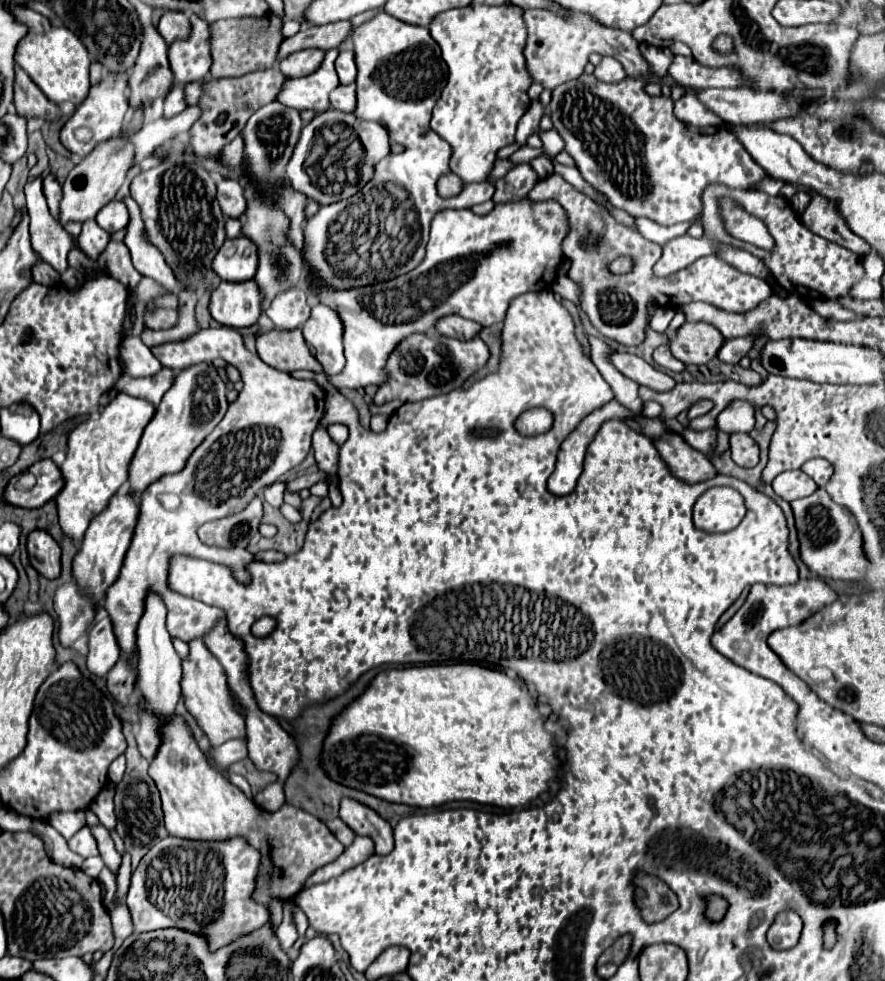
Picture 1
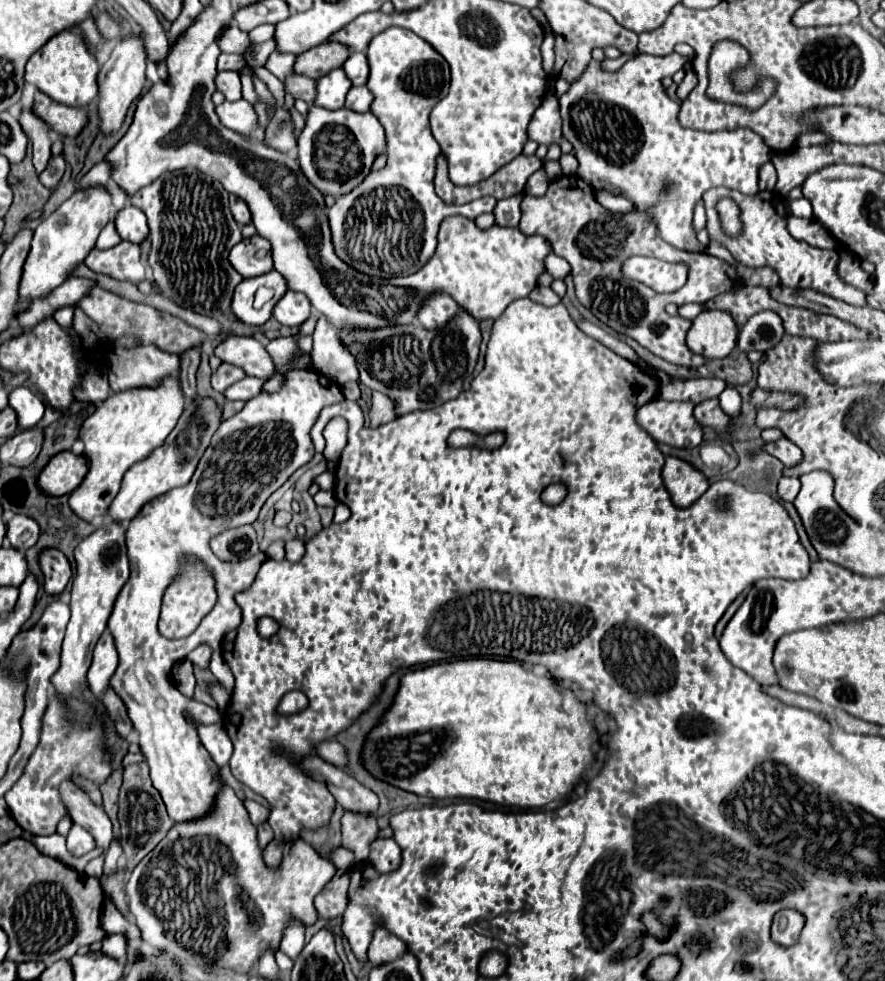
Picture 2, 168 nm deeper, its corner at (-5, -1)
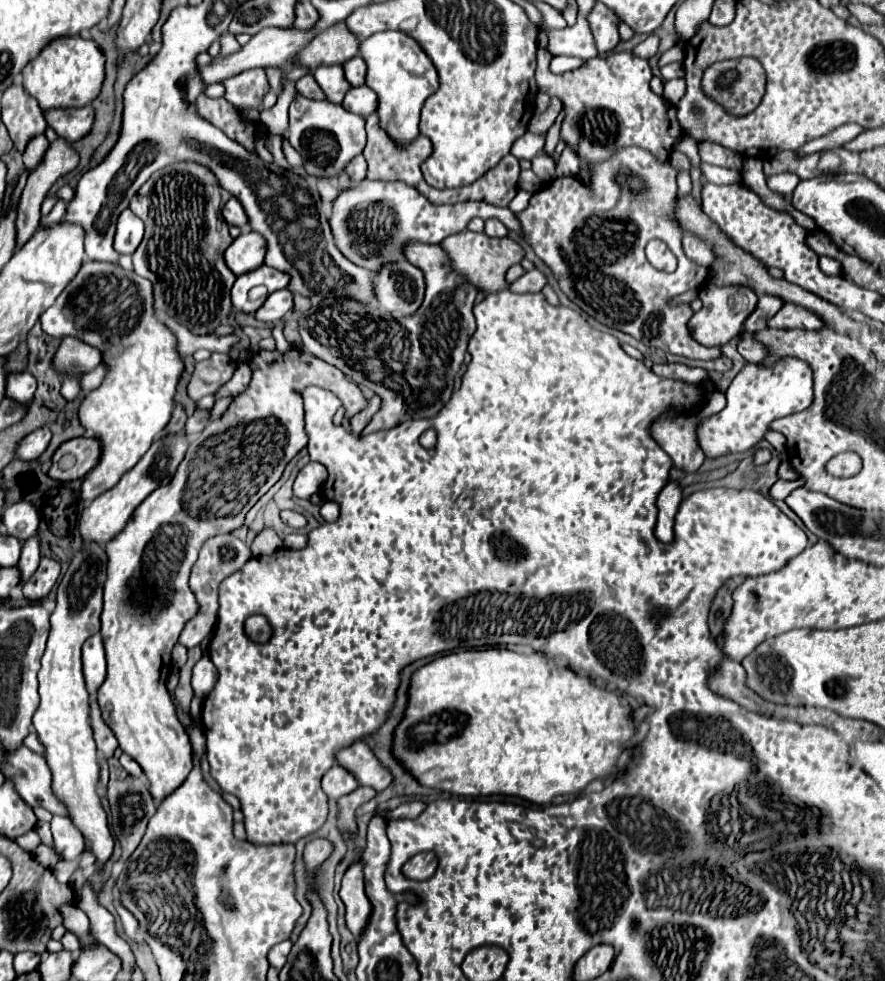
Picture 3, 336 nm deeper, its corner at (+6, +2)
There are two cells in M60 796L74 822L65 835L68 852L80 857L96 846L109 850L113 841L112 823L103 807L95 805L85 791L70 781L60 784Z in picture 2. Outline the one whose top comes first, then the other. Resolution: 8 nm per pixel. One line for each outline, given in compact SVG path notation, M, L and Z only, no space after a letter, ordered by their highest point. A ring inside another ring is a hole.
M70 781L60 784L60 796L73 822L90 832L97 847L109 850L113 841L112 823L103 807L95 805L85 791Z
M73 823L65 837L67 850L72 856L83 856L96 847L95 838L79 824Z

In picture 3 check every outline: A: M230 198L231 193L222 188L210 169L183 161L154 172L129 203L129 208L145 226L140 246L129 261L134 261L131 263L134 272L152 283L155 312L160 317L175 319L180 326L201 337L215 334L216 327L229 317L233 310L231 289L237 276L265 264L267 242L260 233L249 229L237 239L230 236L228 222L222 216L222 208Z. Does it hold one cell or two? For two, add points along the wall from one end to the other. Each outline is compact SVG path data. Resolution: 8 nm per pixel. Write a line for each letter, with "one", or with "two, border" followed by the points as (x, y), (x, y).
A: two, border (233, 239), (224, 251), (224, 262), (236, 276)

